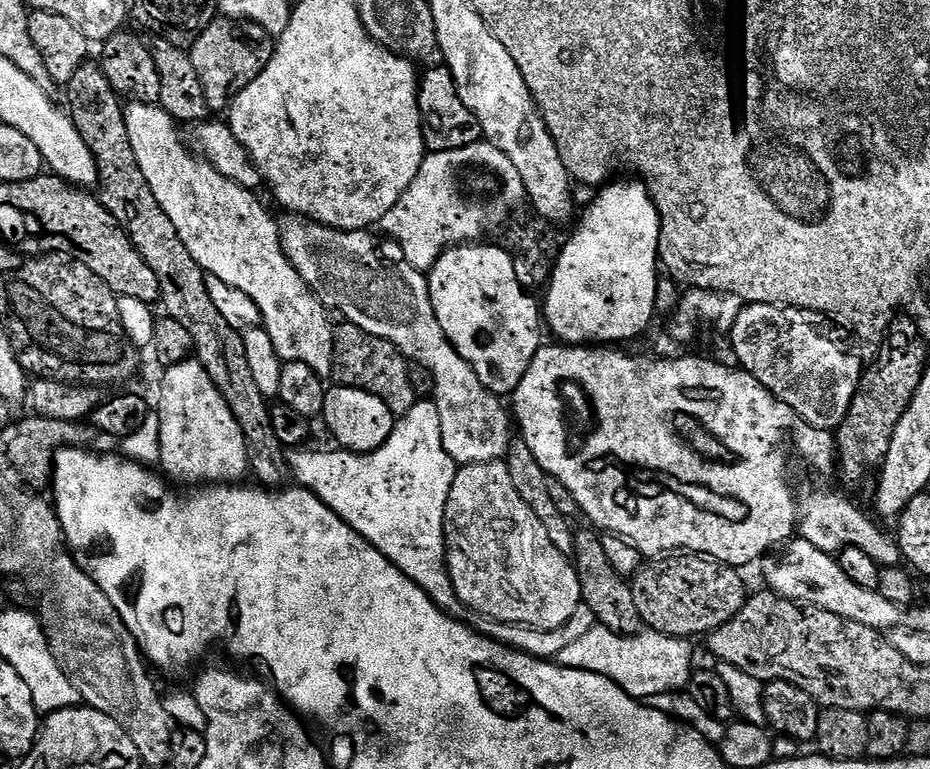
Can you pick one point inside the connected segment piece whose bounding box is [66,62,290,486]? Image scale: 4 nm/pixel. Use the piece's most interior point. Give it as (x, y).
(96, 110)

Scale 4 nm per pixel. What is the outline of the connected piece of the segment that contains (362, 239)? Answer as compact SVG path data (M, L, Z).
M295 214L281 215L278 223L280 245L286 258L292 263L294 270L298 270L306 286L310 286L313 294L324 303L325 309L333 313L341 312L344 315L341 317L347 323L357 324L362 330L390 341L405 358L412 362L417 360L432 375L432 384L436 387L434 402L438 406L438 418L442 418L442 446L446 446L446 454L450 454L450 458L460 466L491 460L503 461L508 445L514 439L514 424L510 419L509 409L501 397L495 396L493 392L486 390L486 386L482 386L478 374L474 374L474 370L461 358L458 350L454 350L442 326L438 326L438 318L430 302L427 275L403 262L397 262L396 265L384 264L371 231L338 230Z

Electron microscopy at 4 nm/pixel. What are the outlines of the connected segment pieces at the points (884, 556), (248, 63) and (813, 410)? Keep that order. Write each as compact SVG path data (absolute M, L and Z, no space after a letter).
M812 492L804 501L799 501L798 536L823 552L838 554L843 548L866 550L866 554L870 554L870 558L882 568L895 568L902 560L897 537L883 532L862 509L855 508L846 497L836 492Z
M227 18L213 19L210 26L200 31L190 49L209 109L216 114L223 113L236 96L266 70L275 49L274 37L262 26Z
M750 304L744 306L738 314L730 331L732 352L737 356L739 367L749 372L766 390L770 390L790 410L794 410L800 419L815 428L835 430L846 418L850 402L860 385L862 363L856 356L844 352L836 340L831 340L824 332L812 325L813 317L802 308L786 308L783 304Z

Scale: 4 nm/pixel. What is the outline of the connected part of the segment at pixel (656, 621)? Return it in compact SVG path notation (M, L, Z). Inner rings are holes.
M672 554L667 558L656 558L645 563L640 571L631 577L632 593L634 594L634 606L638 606L638 614L641 621L651 631L661 632L667 636L681 638L703 637L710 634L716 628L722 627L748 600L749 589L744 589L744 580L739 571L729 568L727 564L721 564L719 560L713 560L699 554Z

